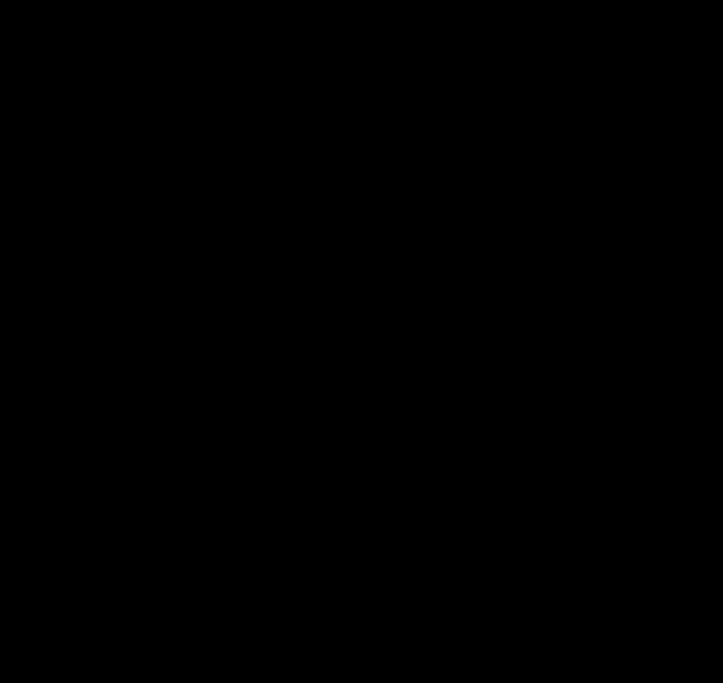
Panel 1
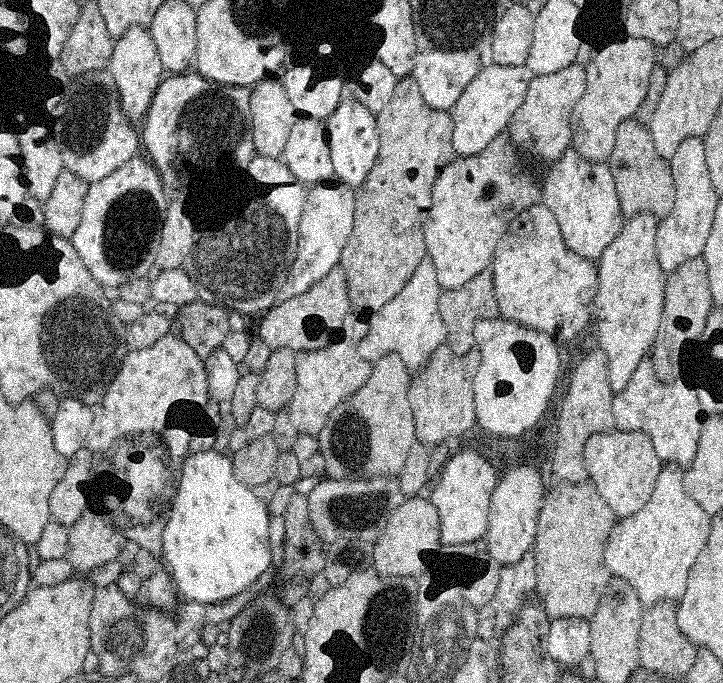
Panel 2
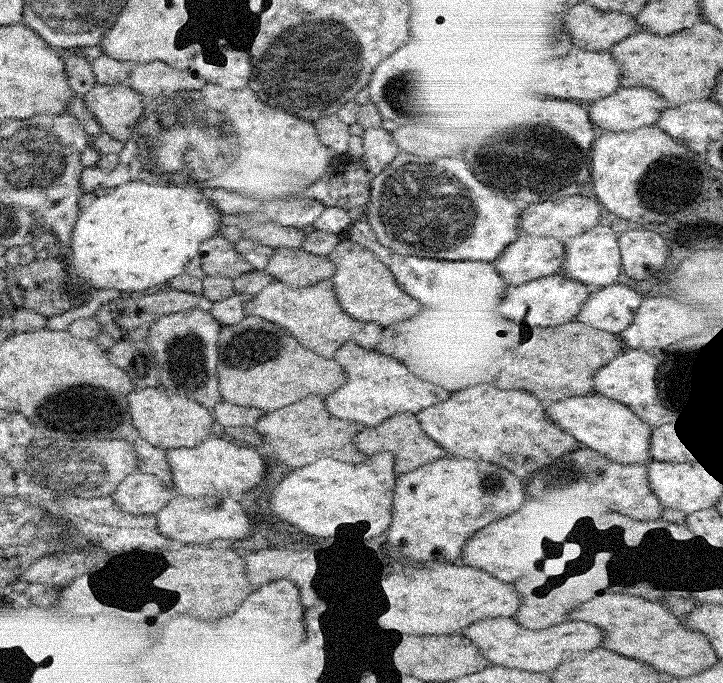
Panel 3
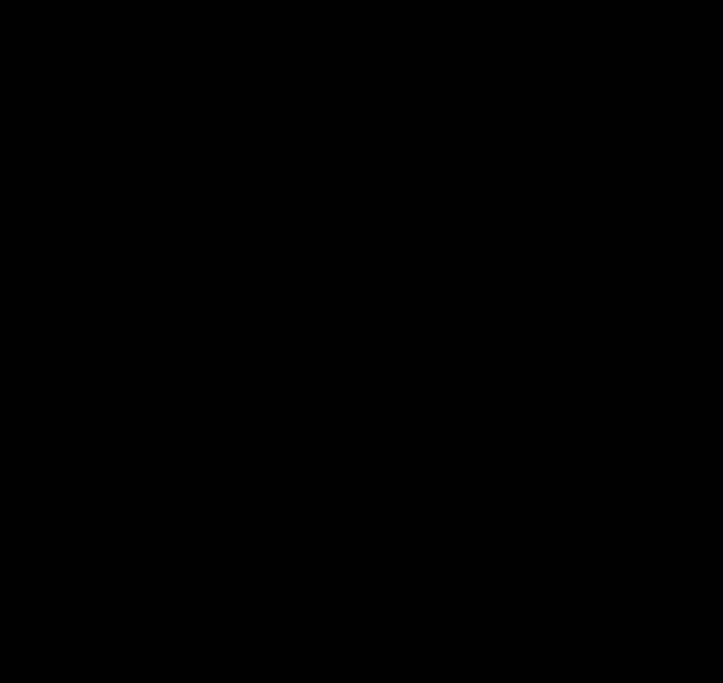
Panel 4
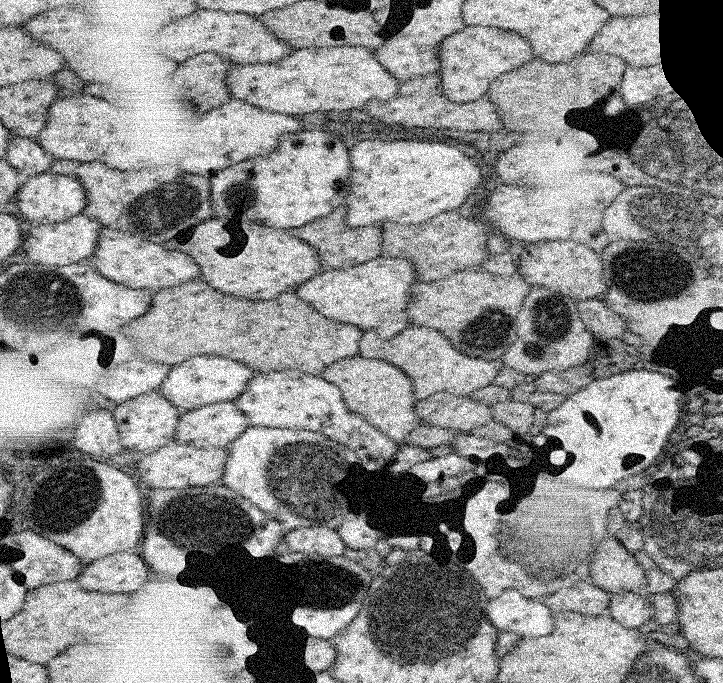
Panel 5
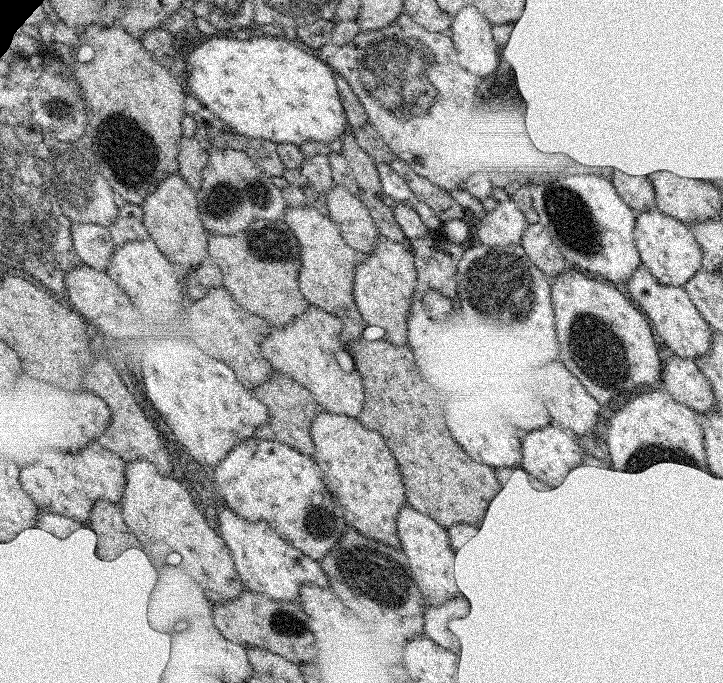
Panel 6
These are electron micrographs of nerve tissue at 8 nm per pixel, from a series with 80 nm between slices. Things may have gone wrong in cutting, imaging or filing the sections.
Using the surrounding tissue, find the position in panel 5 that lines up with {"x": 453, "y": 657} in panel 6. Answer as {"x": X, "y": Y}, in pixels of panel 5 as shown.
{"x": 57, "y": 218}

